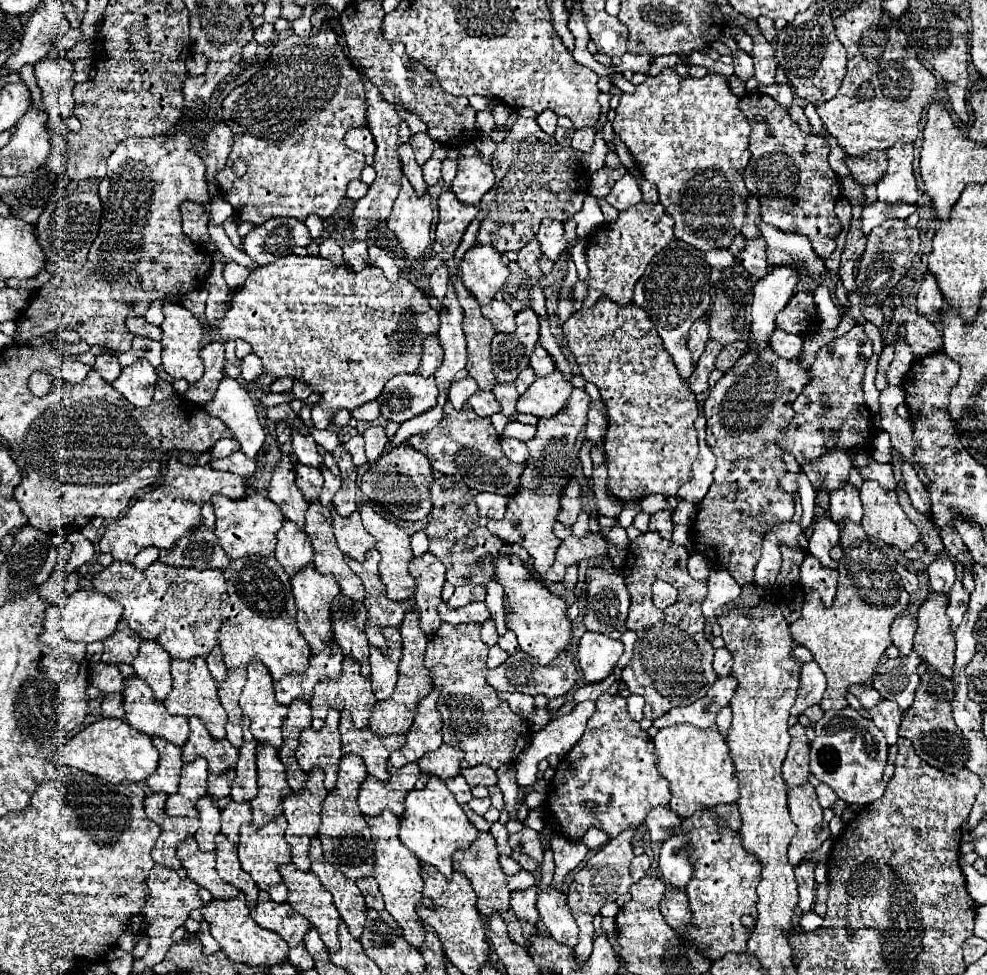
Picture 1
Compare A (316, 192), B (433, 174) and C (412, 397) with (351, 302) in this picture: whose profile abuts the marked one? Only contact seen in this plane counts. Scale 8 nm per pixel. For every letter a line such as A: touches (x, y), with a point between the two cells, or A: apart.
A: apart
B: apart
C: touches (391, 378)

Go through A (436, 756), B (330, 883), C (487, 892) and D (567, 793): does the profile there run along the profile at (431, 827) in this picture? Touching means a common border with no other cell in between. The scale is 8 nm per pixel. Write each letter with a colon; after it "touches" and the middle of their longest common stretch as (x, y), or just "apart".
A: touches (429, 778)
B: apart
C: touches (461, 848)
D: apart

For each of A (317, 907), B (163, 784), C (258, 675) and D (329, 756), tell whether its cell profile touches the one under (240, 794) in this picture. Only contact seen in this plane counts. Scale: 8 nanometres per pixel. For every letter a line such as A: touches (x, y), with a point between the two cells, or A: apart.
A: apart
B: apart
C: touches (250, 728)
D: apart

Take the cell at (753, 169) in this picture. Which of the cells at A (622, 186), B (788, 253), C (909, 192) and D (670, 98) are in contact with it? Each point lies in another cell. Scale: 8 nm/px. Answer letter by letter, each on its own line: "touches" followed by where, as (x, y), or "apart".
A: apart
B: touches (795, 234)
C: apart
D: touches (747, 145)

